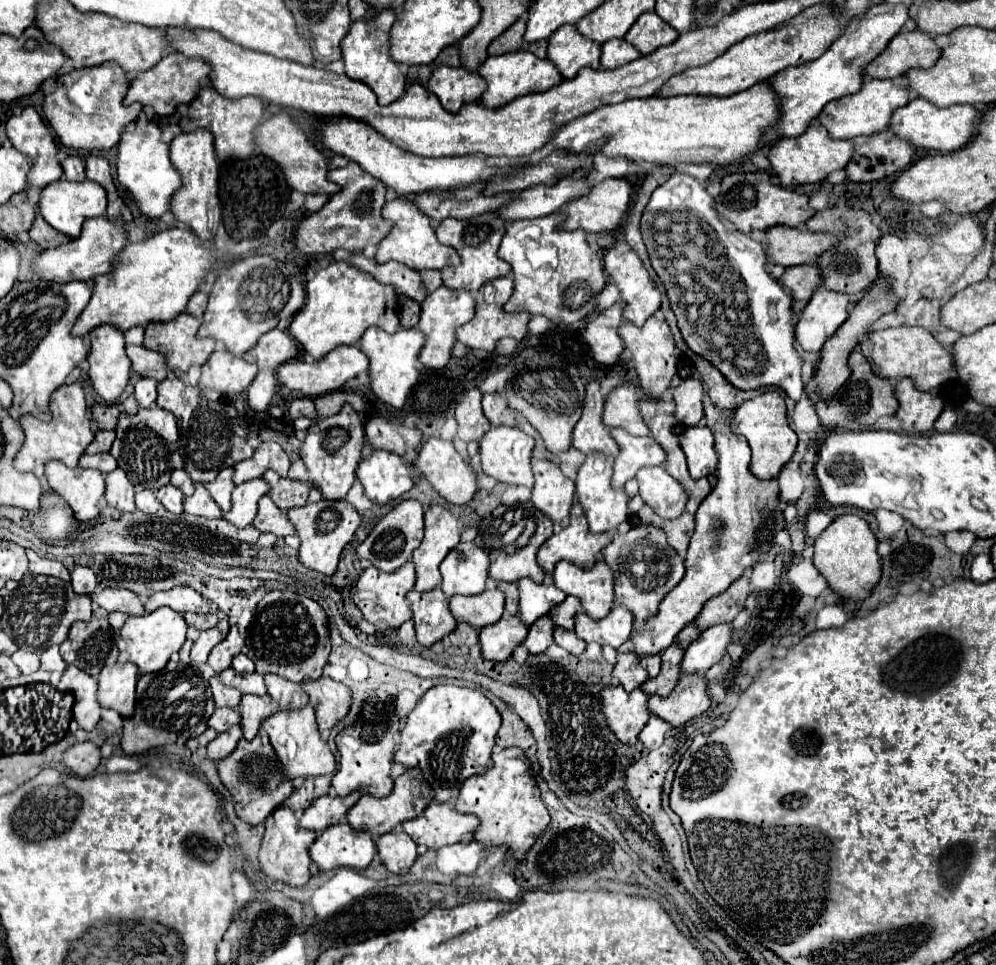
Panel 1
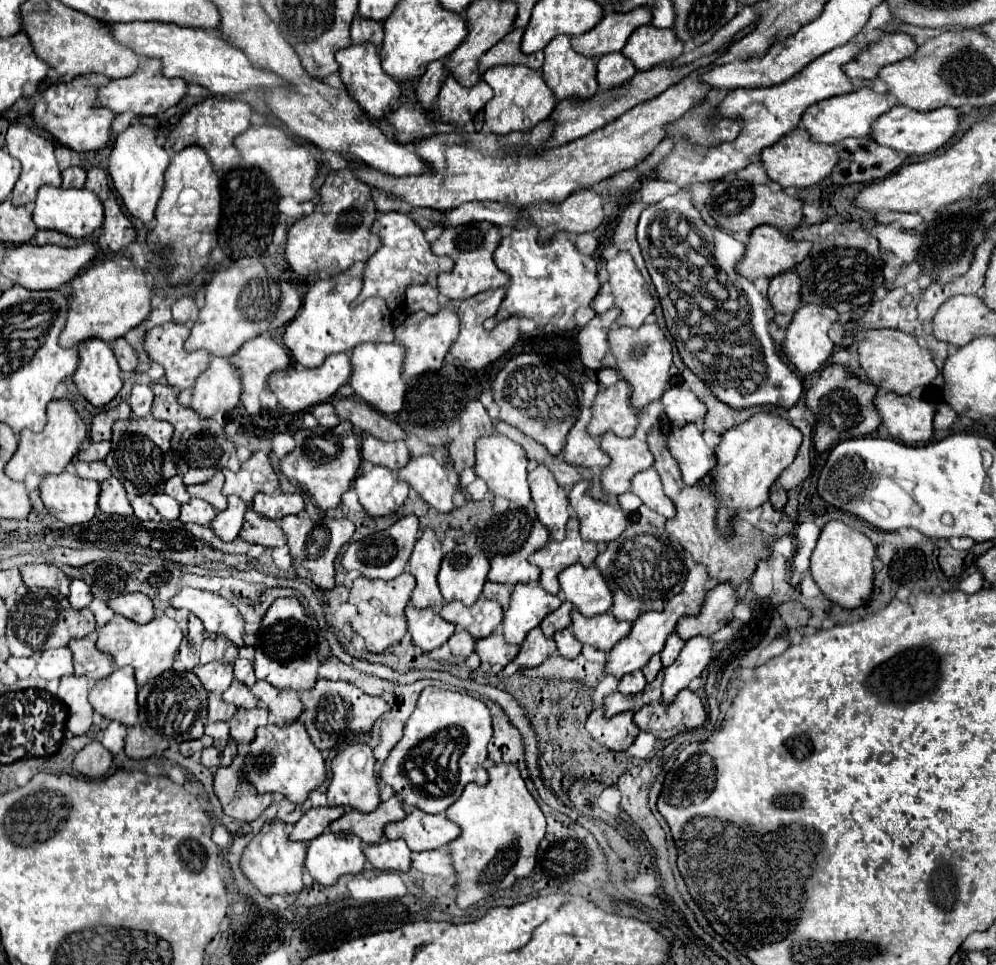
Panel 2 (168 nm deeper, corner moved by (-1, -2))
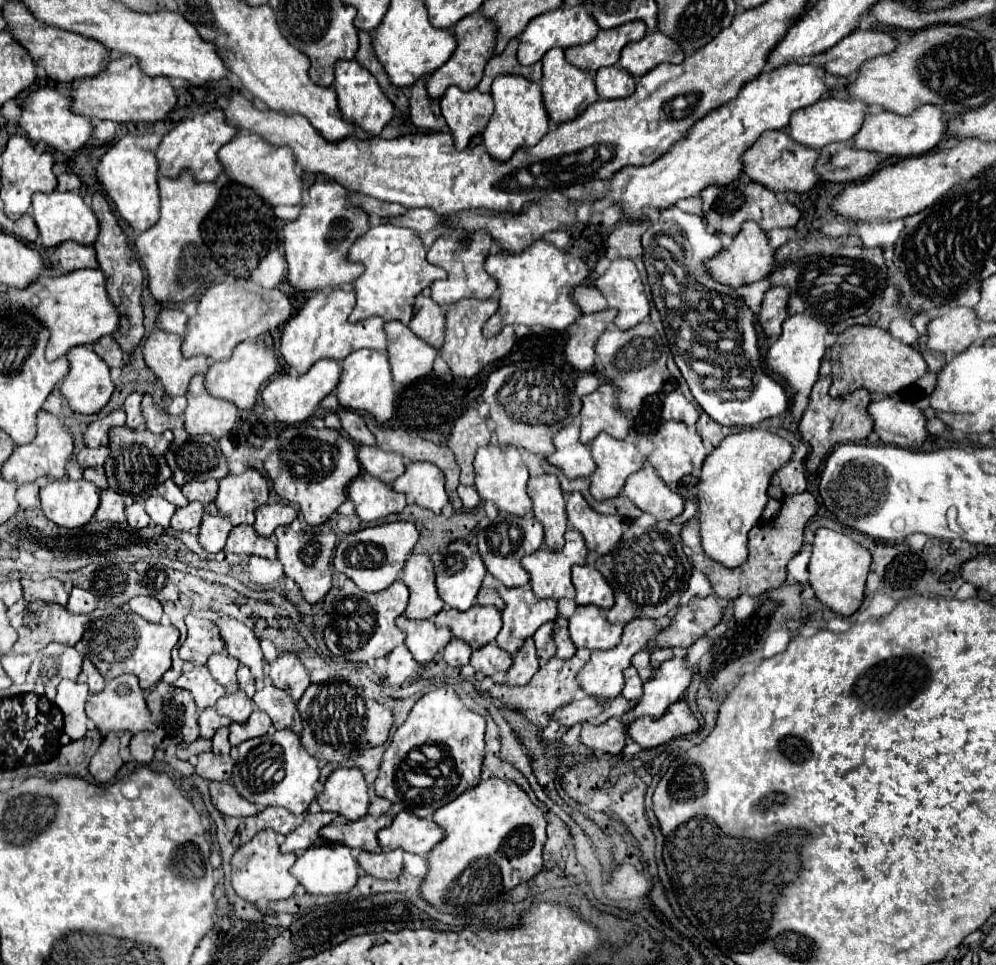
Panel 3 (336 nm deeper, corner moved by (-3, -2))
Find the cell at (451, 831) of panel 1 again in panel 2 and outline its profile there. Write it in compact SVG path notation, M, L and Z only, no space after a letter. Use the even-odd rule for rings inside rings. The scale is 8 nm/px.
M412 809L402 821L384 827L386 839L404 839L412 851L428 851L448 845L460 835L460 827L450 823L444 815L428 815Z

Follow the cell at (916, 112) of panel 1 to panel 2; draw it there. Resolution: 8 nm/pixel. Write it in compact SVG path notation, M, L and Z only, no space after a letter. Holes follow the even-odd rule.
M896 105L872 123L870 137L876 139L876 143L884 147L892 147L894 151L906 155L928 155L944 147L948 139L956 133L956 129L958 129L958 111L952 107L938 107L922 113L922 111L912 111L908 107Z

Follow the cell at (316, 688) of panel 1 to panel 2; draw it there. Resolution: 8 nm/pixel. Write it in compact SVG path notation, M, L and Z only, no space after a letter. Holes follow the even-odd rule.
M318 679L310 691L304 691L300 695L300 701L304 703L304 713L298 721L306 727L312 743L320 751L330 751L334 747L346 745L360 733L370 733L376 719L390 711L390 705L384 699L366 695L350 683L330 679Z

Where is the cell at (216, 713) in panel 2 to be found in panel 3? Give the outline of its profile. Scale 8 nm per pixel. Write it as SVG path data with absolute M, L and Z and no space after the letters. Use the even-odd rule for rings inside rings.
M206 707L204 711L200 711L198 725L200 725L200 737L210 739L218 727L228 727L230 719L222 719L222 715L214 711L214 707Z

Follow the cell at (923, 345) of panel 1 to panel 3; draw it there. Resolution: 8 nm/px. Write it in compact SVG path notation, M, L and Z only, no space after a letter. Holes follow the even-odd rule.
M854 325L838 335L838 341L832 347L832 387L830 395L838 397L850 393L858 387L866 387L870 393L892 395L910 385L928 373L928 365L922 359L920 351L912 345L902 343L892 337L888 331L870 325Z

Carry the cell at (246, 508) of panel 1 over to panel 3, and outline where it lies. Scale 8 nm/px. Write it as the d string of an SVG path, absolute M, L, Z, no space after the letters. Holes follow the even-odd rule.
M204 515L202 517L202 525L200 525L200 543L206 551L210 553L218 553L224 549L226 545L226 535L230 533L232 523L226 523L226 519L222 519L222 515Z

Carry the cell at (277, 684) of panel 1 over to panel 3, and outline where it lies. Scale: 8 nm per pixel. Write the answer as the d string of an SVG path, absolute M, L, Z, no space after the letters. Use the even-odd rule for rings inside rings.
M266 685L264 689L256 691L252 697L256 707L266 711L274 723L276 729L288 729L292 725L292 717L296 713L296 703L290 699L290 695L274 685Z

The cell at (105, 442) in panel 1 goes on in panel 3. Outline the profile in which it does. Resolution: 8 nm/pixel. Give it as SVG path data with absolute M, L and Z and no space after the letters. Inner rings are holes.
M84 447L80 453L78 453L78 463L80 467L96 467L96 465L104 465L106 457L110 455L110 449L108 447L96 447L96 449L90 449L90 447Z

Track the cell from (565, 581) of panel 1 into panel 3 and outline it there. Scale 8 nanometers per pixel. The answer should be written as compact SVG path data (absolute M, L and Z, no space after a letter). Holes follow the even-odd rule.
M574 565L572 567L572 583L576 587L576 603L578 605L596 605L602 597L600 609L610 609L614 605L614 593L610 585L604 581L602 573L596 571L594 565Z

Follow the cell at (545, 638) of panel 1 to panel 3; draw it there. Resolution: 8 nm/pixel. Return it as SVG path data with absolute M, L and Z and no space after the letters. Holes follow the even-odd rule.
M526 639L526 643L520 647L520 651L514 655L514 663L508 669L506 685L526 685L532 675L540 667L540 657L536 655L536 645L534 639Z

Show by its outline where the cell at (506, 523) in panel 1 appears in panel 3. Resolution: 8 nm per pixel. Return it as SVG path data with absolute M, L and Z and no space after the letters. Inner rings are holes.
M500 513L496 521L492 521L486 529L478 531L478 553L488 569L488 573L504 583L506 587L524 587L528 585L530 577L522 567L522 557L538 551L544 543L544 529L534 517L518 517Z

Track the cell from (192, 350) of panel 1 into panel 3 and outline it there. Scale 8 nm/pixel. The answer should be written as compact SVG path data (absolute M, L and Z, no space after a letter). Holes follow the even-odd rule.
M156 329L142 347L146 365L158 375L168 395L186 395L190 379L208 371L208 361L204 355L188 359L180 353L180 345L180 335Z

